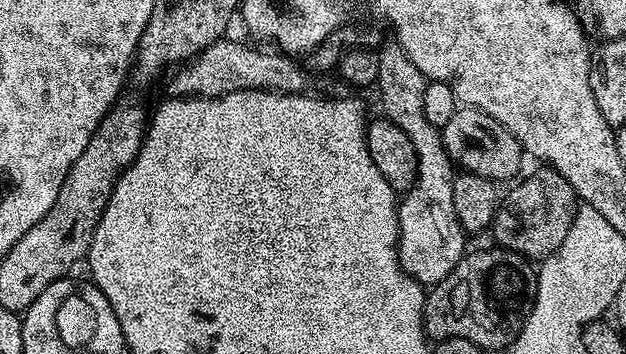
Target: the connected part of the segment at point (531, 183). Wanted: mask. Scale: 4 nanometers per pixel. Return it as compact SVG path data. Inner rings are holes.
M539 167L536 173L525 177L515 183L520 185L512 184L512 189L507 194L502 194L495 209L494 244L498 248L513 251L532 263L541 263L553 255L561 243L565 243L565 235L569 235L569 227L573 227L577 198L573 187L569 187L567 180L556 169Z

